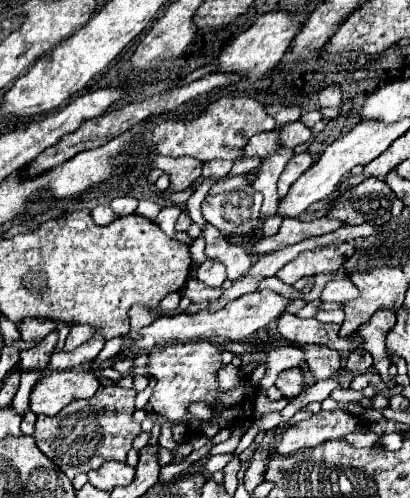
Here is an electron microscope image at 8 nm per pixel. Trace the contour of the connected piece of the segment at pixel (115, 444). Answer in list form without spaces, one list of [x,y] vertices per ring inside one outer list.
[[[104,387],[90,399],[76,399],[54,417],[38,415],[36,419],[36,445],[58,465],[68,479],[78,473],[90,473],[106,461],[124,461],[132,449],[132,439],[140,435],[140,423],[132,421],[134,389]]]

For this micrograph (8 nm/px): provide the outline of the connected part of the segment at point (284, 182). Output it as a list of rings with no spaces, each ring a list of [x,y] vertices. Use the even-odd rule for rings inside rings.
[[[310,153],[294,155],[294,157],[288,161],[288,165],[284,167],[284,171],[282,171],[280,179],[278,179],[278,195],[280,195],[280,197],[286,197],[290,185],[292,185],[312,163],[314,163],[314,159],[312,159]]]

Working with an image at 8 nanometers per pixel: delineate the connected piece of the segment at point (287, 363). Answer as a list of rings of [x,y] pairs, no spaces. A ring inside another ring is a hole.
[[[284,345],[284,347],[270,347],[268,349],[268,357],[266,357],[266,373],[264,379],[260,383],[262,389],[268,389],[270,385],[274,385],[276,377],[280,371],[288,369],[288,367],[298,367],[304,363],[304,349],[294,347],[294,345]]]

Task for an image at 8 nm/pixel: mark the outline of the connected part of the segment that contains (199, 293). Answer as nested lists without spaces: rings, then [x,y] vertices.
[[[190,278],[184,286],[182,296],[187,296],[193,303],[211,302],[223,293],[221,287],[210,287],[196,278]]]

